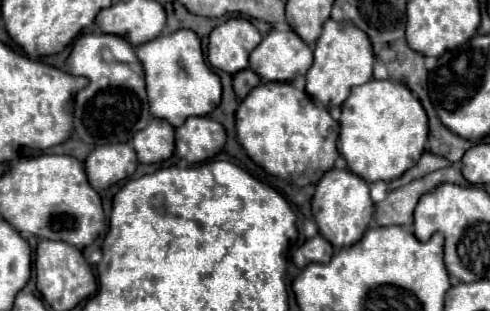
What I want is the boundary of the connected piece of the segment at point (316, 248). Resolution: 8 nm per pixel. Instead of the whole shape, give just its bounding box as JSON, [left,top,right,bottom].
[292,235,334,267]

